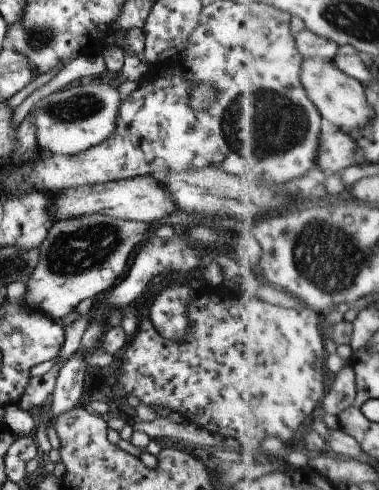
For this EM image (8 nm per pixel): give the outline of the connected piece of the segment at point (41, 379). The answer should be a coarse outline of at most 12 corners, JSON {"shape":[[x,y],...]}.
{"shape":[[70,358],[54,360],[42,376],[32,376],[18,402],[23,410],[46,405],[60,368]]}

